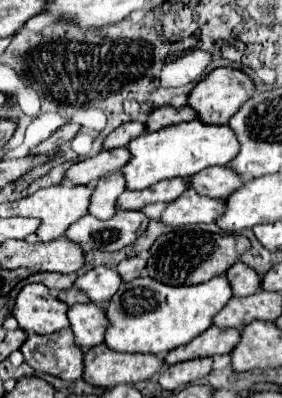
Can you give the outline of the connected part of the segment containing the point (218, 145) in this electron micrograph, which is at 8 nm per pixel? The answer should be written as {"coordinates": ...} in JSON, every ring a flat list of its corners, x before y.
{"coordinates":[[198,120,144,132,128,144,130,160,122,166,126,190,144,190,166,178,190,178,208,166,226,166,238,154,238,140,228,126,206,126]]}

